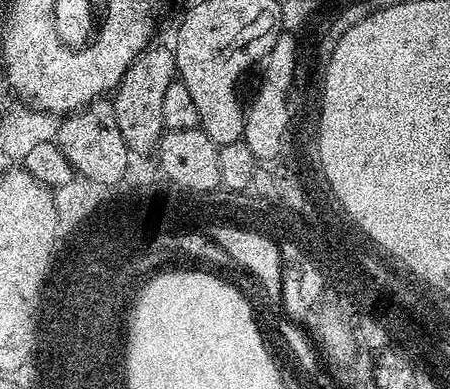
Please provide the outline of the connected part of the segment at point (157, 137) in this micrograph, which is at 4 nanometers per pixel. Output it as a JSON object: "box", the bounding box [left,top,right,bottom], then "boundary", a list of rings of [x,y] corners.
{"box":[112,45,178,157],"boundary":[[[151,45],[129,67],[118,86],[112,92],[112,102],[116,122],[127,142],[131,156],[146,157],[157,152],[159,143],[166,131],[164,125],[164,97],[168,85],[176,82],[178,66],[174,60],[174,52],[169,46]]]}

